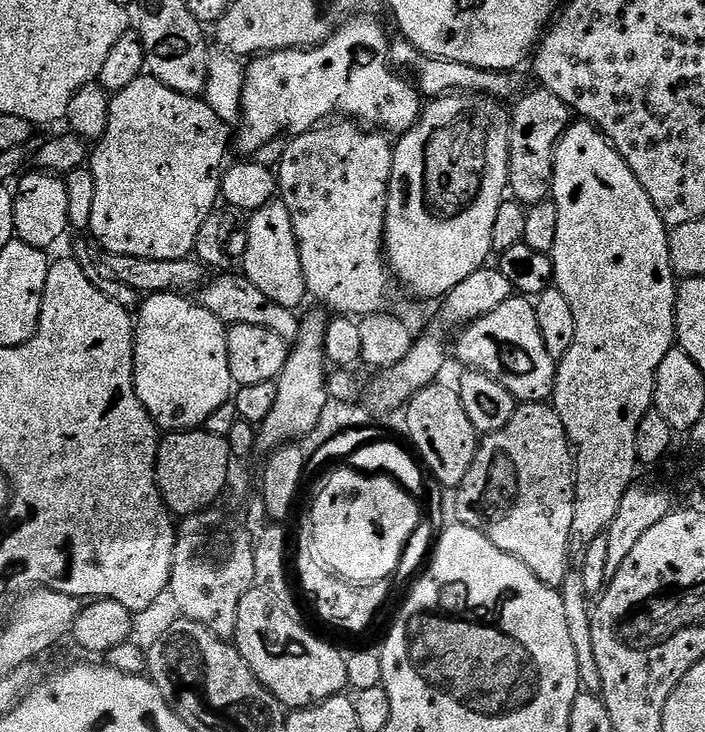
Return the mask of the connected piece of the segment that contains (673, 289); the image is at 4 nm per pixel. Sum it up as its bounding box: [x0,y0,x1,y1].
[550,122,678,558]

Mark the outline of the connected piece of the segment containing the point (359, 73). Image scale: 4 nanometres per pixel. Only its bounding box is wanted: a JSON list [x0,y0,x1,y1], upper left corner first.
[240,18,422,153]

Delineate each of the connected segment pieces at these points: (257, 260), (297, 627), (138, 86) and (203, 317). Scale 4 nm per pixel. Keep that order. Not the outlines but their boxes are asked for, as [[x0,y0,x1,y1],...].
[[242,200,308,310],[234,592,348,709],[90,74,229,260],[134,292,234,433]]

